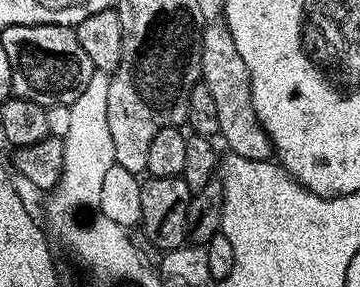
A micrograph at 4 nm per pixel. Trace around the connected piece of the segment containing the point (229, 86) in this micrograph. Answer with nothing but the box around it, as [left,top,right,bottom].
[201,21,274,161]

